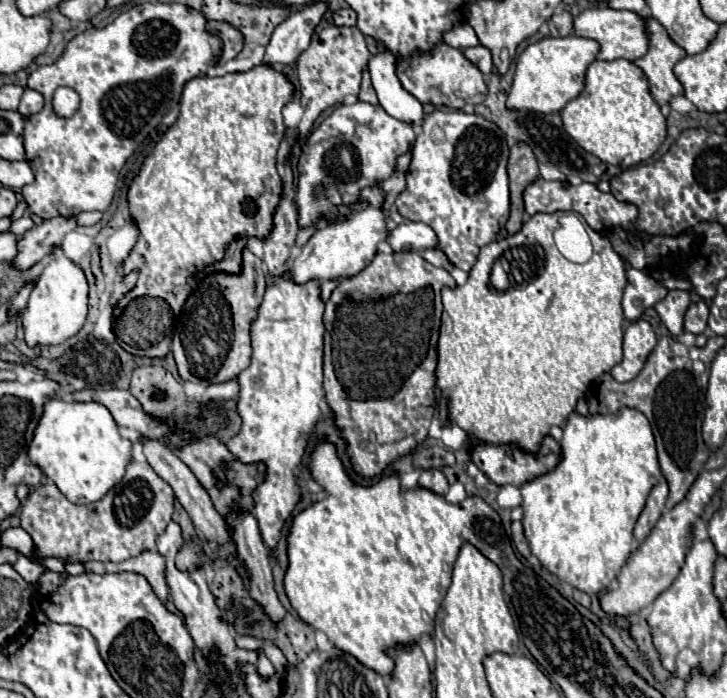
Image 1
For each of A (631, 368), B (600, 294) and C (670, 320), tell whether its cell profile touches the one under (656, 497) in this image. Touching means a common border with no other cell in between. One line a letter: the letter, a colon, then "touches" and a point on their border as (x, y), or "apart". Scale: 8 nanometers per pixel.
A: apart
B: apart
C: apart

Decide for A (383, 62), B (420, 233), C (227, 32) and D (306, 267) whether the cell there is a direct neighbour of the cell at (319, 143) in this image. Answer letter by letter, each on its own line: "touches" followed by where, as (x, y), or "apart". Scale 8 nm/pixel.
A: touches (393, 116)
B: apart
C: apart
D: touches (366, 187)

